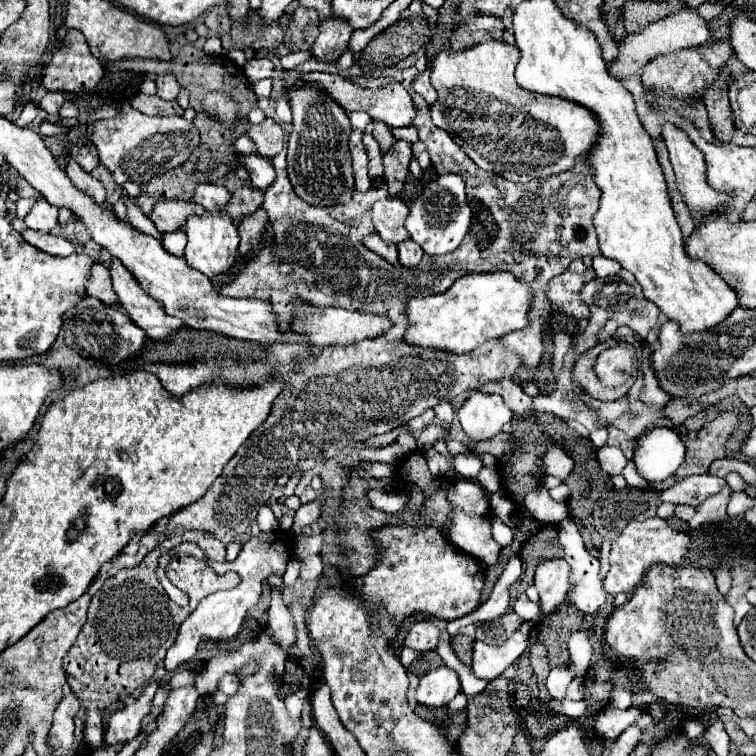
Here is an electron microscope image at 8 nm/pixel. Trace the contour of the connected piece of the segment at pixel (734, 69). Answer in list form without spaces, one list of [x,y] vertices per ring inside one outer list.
[[[736,57],[730,61],[730,66],[726,66],[718,78],[712,82],[712,86],[704,94],[704,102],[708,106],[708,116],[714,128],[714,134],[722,142],[732,140],[734,132],[734,118],[732,118],[732,108],[728,102],[728,86],[732,76],[740,78],[748,69]]]

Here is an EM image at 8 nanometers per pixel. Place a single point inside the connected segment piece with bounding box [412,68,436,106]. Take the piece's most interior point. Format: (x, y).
(421, 84)

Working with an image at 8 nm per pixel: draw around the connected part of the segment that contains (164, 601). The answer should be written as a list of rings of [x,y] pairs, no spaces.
[[[190,530],[180,536],[172,536],[156,546],[138,566],[120,570],[112,578],[112,588],[104,584],[90,602],[88,622],[78,634],[74,646],[68,650],[62,666],[66,670],[66,680],[74,694],[84,702],[86,708],[102,712],[114,704],[120,696],[132,694],[136,688],[146,684],[158,662],[164,660],[166,650],[174,644],[180,624],[192,612],[192,606],[180,608],[162,590],[154,568],[158,558],[172,550],[178,542],[196,542],[206,550],[206,556],[226,556],[226,546],[212,532]]]

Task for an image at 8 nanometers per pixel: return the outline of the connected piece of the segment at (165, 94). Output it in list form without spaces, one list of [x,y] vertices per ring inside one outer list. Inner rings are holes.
[[[164,74],[156,78],[156,86],[158,86],[158,96],[162,100],[174,100],[180,92],[180,84],[172,74]]]

